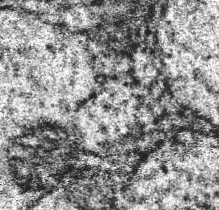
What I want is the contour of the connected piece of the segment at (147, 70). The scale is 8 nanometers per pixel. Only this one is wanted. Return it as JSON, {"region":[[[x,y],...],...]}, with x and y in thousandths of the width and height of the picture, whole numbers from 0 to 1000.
{"region":[[[667,157],[658,186],[603,243],[603,348],[658,405],[694,405],[694,386],[731,367],[721,319],[685,281],[694,224],[703,224],[703,167]]]}

